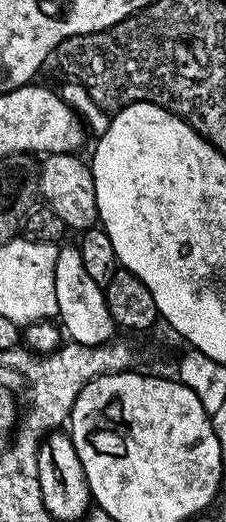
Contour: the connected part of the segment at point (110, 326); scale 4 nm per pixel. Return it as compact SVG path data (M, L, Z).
M66 245L58 246L58 255L54 261L57 317L62 318L61 329L68 335L69 341L78 342L81 346L105 346L115 337L116 331L114 317L108 312L105 289L80 272L79 247Z

